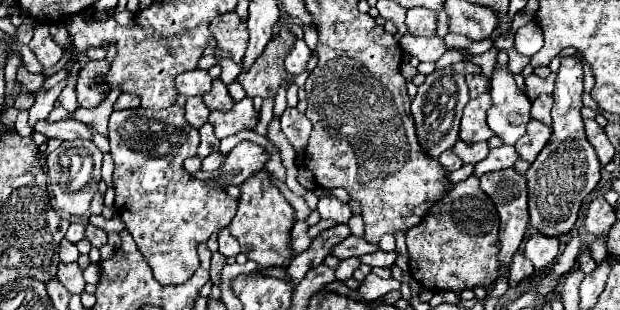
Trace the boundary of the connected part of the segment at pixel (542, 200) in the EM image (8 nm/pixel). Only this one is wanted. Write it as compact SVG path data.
M575 56L561 58L561 68L557 72L553 92L555 104L551 110L553 134L547 146L539 152L535 162L525 172L529 186L529 224L547 238L561 238L573 228L583 198L597 186L601 178L601 164L583 132L581 92L583 64Z

